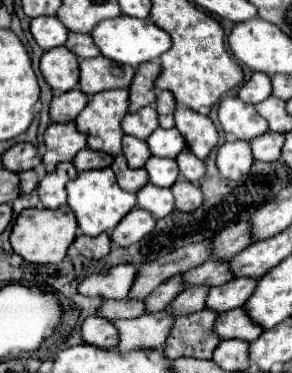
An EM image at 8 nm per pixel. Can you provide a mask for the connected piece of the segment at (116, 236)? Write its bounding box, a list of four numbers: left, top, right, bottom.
[111,209,155,247]

